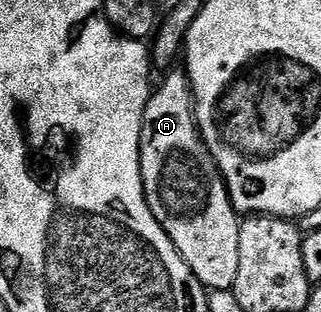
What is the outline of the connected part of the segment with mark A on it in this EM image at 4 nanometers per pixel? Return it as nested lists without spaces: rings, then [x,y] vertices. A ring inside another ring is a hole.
[[[170,69],[163,75],[166,76],[163,77],[162,84],[159,87],[157,84],[150,92],[150,99],[146,103],[144,121],[142,122],[140,169],[142,170],[142,184],[144,185],[146,200],[156,217],[156,221],[160,221],[164,233],[168,233],[168,237],[172,237],[172,245],[176,245],[180,257],[184,257],[184,261],[188,261],[188,269],[192,269],[192,273],[196,273],[196,277],[200,280],[203,287],[210,291],[228,291],[233,288],[236,281],[236,273],[240,269],[240,229],[242,228],[240,212],[232,205],[224,177],[218,171],[218,166],[212,157],[212,153],[207,149],[202,135],[198,132],[198,122],[194,120],[194,94],[190,91],[190,78],[186,76],[185,70],[182,69]]]

